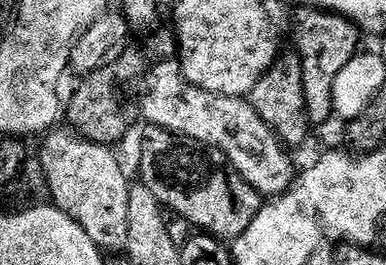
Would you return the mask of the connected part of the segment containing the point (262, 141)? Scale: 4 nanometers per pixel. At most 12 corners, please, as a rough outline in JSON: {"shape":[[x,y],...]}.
{"shape":[[142,82],[145,124],[220,151],[262,197],[292,190],[289,148],[247,98]]}

